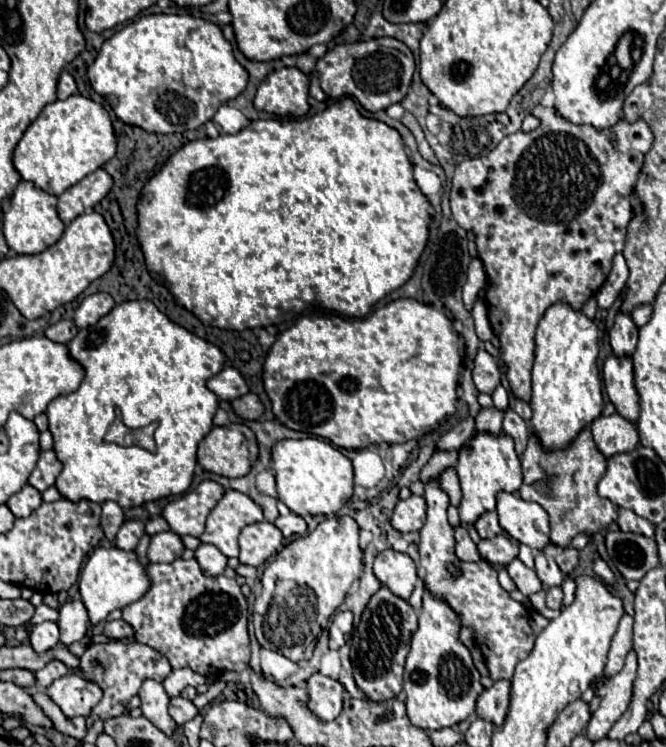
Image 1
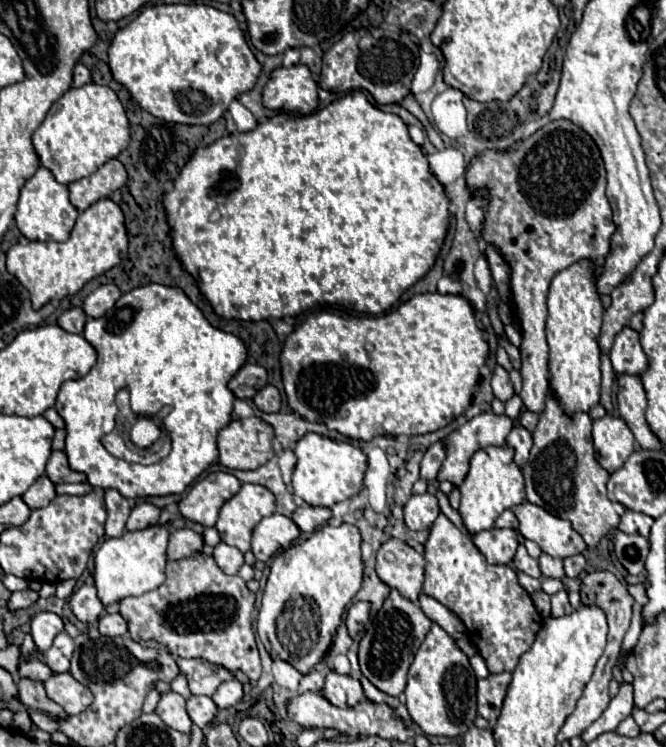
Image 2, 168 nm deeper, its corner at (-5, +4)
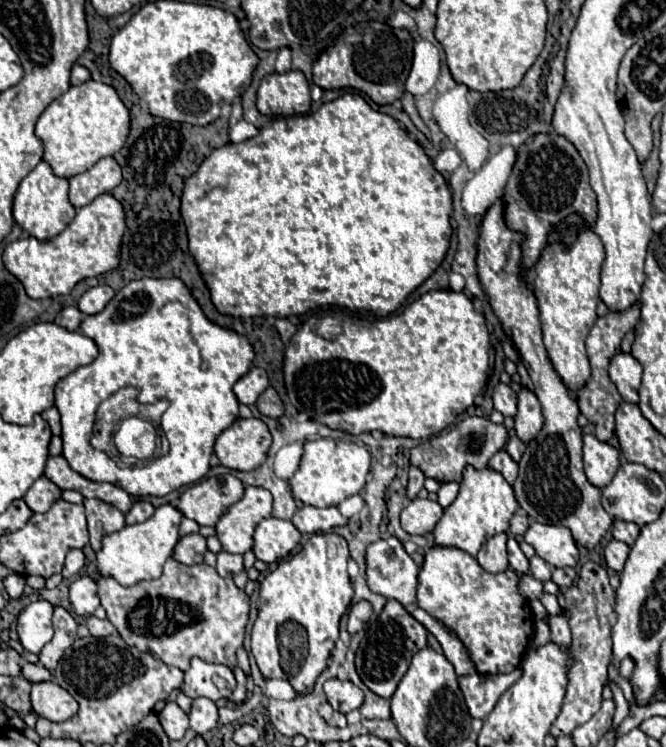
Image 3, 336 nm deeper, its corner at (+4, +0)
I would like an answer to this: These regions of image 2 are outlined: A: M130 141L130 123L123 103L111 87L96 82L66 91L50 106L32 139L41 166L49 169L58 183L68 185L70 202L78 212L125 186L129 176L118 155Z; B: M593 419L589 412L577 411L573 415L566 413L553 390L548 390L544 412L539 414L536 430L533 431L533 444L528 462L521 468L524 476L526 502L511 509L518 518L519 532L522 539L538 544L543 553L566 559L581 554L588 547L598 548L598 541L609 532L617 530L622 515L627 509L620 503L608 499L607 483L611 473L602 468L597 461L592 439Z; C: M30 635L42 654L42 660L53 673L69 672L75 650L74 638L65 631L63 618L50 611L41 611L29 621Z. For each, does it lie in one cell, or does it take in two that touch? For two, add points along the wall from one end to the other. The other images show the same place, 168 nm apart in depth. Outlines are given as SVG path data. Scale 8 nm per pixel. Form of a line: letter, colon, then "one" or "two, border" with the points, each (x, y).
A: two, border (117, 158), (109, 158), (90, 174), (82, 176), (68, 185)
B: two, border (526, 500), (566, 519), (587, 546)
C: two, border (64, 629), (53, 639), (51, 645), (42, 655)

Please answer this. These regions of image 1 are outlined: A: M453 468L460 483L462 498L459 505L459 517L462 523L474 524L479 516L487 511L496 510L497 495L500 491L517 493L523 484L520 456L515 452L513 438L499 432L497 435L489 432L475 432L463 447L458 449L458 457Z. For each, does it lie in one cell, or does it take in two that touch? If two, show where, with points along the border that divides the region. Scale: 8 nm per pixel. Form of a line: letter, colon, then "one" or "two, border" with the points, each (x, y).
A: one

